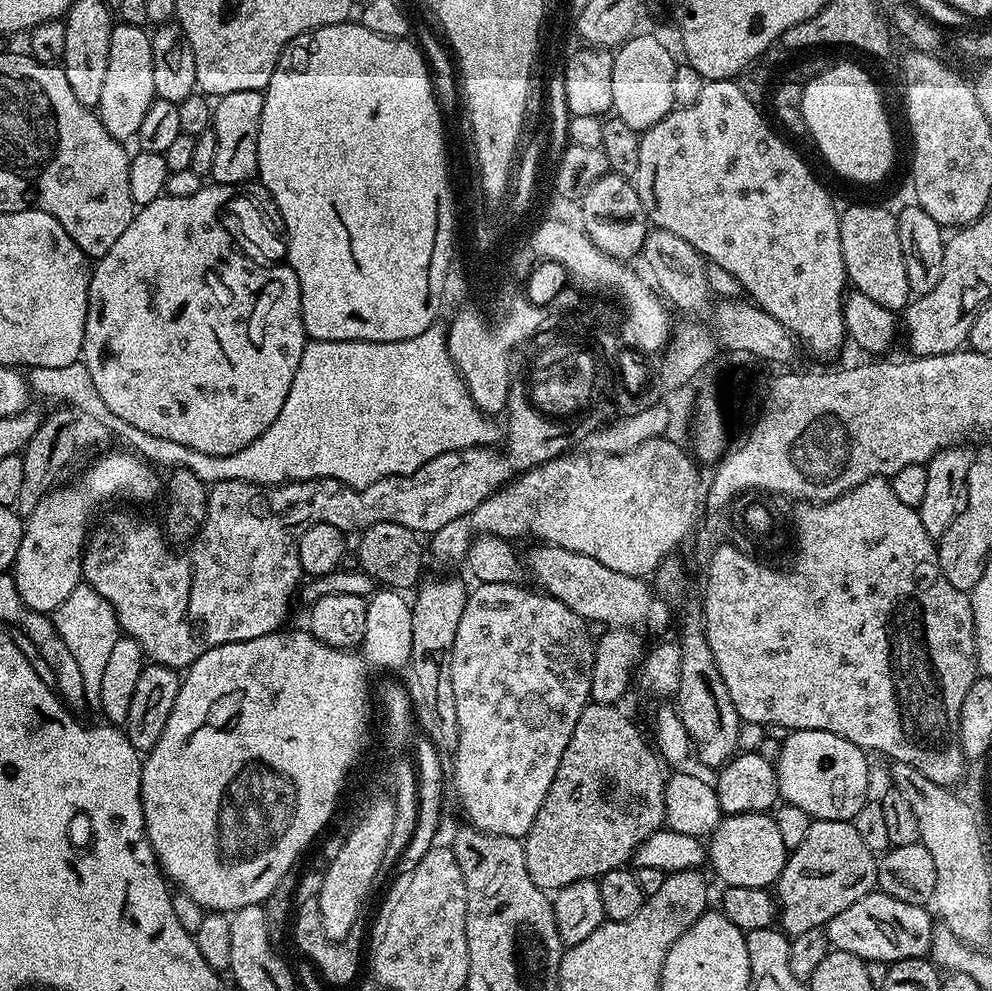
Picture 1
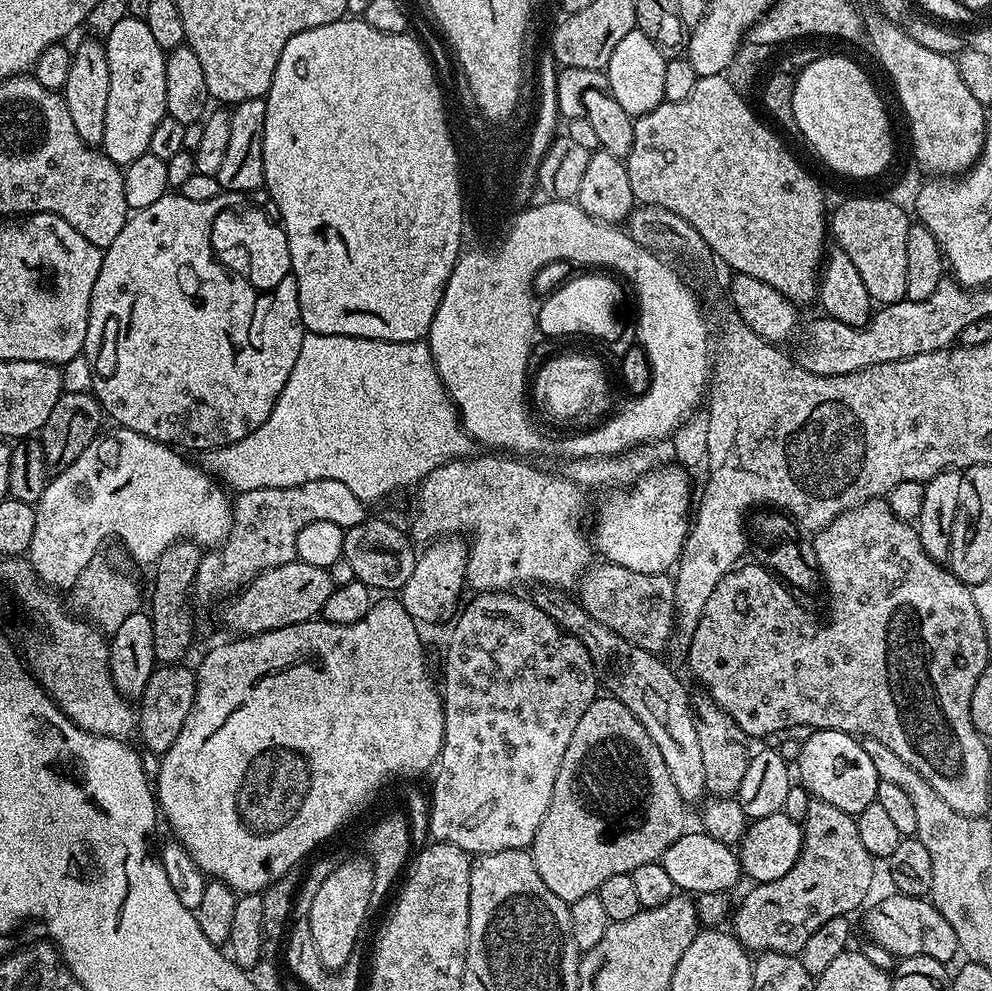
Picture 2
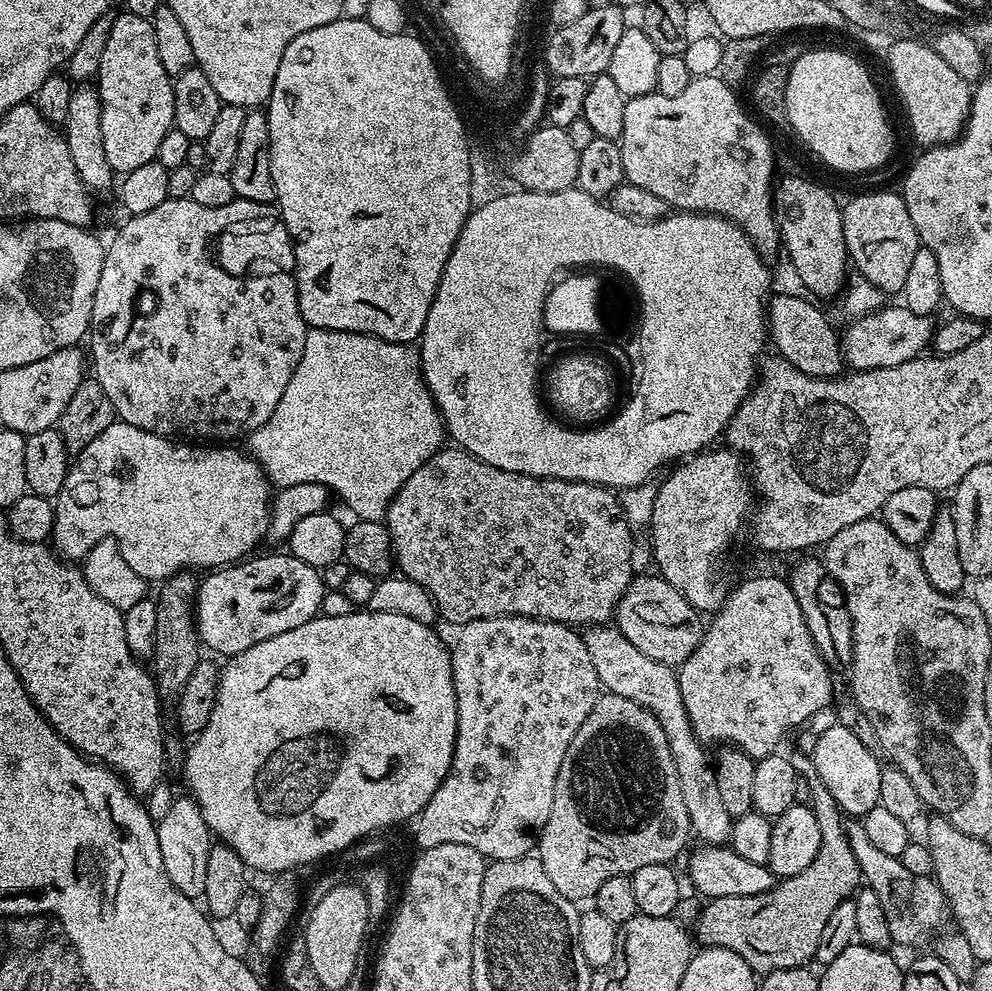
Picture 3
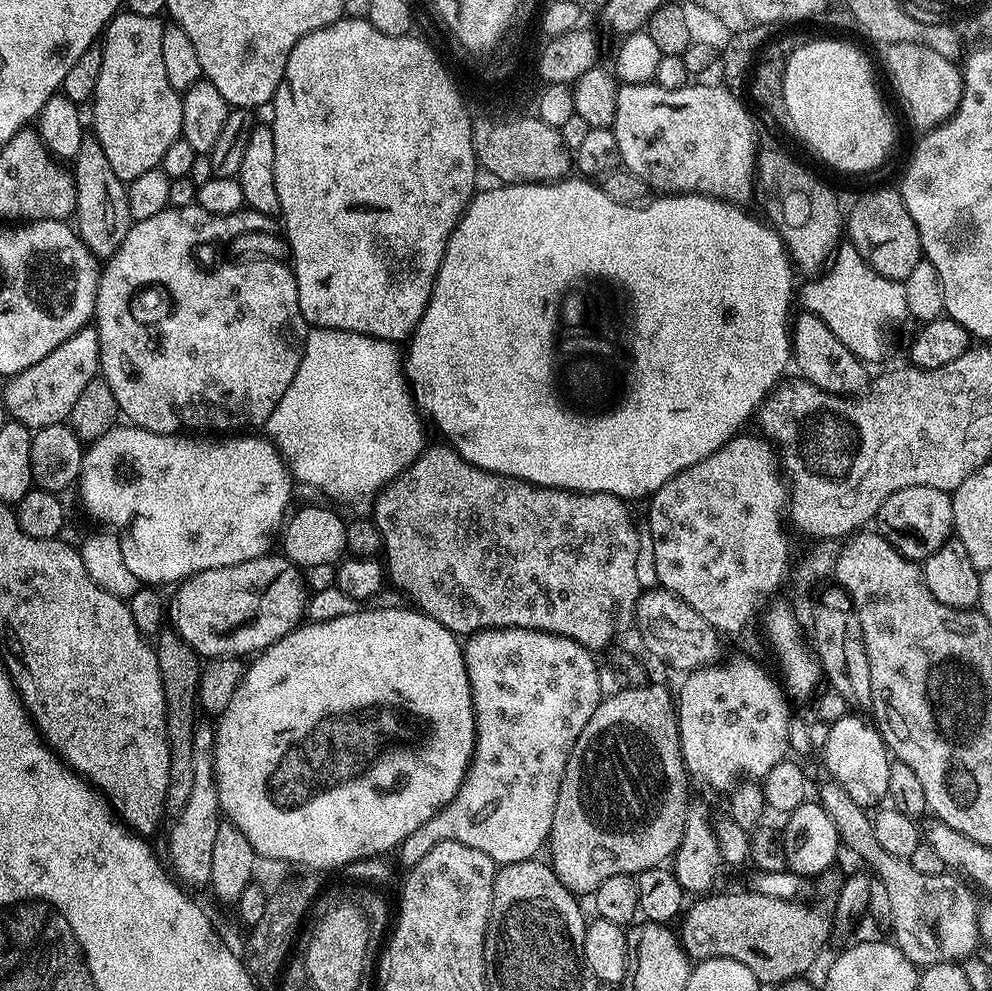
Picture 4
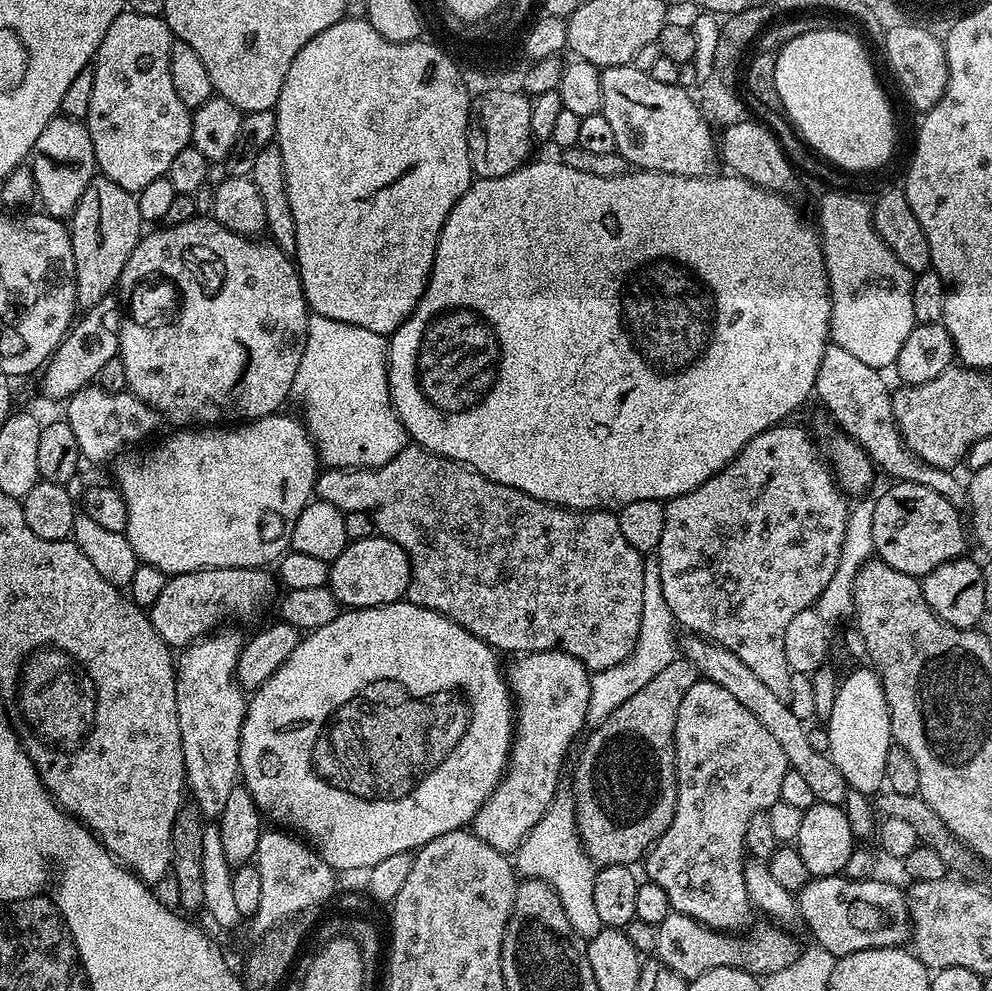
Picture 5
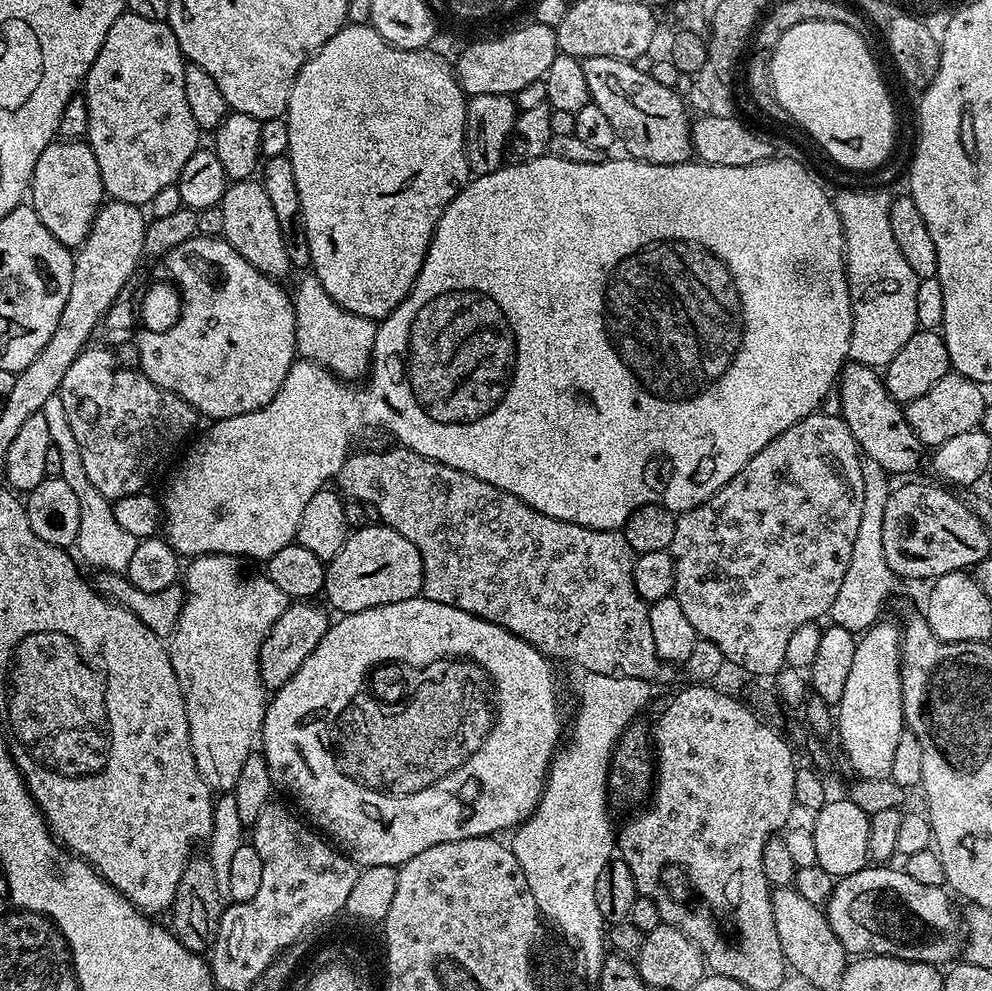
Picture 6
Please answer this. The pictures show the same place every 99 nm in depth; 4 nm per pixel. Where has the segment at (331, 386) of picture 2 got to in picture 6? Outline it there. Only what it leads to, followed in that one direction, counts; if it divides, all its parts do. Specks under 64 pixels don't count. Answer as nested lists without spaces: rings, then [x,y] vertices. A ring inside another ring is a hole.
[[[304,274],[291,293],[296,319],[296,350],[303,359],[313,360],[344,382],[356,380],[369,371],[377,325],[334,302],[315,274]]]

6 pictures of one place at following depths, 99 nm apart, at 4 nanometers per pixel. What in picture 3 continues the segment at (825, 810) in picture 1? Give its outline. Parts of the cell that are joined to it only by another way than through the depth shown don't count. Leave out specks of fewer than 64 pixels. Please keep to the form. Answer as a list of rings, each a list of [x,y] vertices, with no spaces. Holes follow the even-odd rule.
[[[836,723],[832,729],[827,730],[821,736],[815,737],[814,744],[816,745],[812,748],[812,764],[816,767],[815,779],[822,781],[826,790],[830,790],[830,794],[841,813],[852,818],[862,818],[867,812],[874,810],[874,806],[880,802],[878,782],[880,781],[880,769],[882,767],[881,761],[876,761],[878,759],[877,753],[871,752],[862,742],[858,742],[857,735],[851,732],[849,728],[842,727],[839,723]]]

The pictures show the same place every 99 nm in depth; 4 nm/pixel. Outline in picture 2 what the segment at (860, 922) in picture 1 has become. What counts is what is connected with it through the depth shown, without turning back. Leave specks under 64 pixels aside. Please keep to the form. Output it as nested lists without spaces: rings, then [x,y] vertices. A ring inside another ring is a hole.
[[[891,893],[892,896],[884,897],[874,908],[870,909],[864,922],[869,934],[868,938],[880,946],[885,946],[886,950],[897,956],[897,959],[906,957],[926,956],[934,958],[947,965],[951,959],[959,955],[960,943],[957,940],[957,934],[951,929],[950,922],[943,918],[940,911],[933,906],[929,899],[900,893]]]

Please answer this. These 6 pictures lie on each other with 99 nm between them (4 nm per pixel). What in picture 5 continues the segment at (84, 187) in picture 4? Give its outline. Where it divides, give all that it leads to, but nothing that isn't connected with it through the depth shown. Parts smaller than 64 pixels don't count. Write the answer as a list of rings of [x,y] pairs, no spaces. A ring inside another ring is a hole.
[[[99,174],[93,176],[70,217],[76,267],[76,302],[81,309],[93,308],[102,302],[102,298],[113,295],[122,270],[126,262],[130,262],[130,254],[134,254],[145,228],[146,222],[138,210],[136,196],[122,190],[118,182],[110,182]]]

